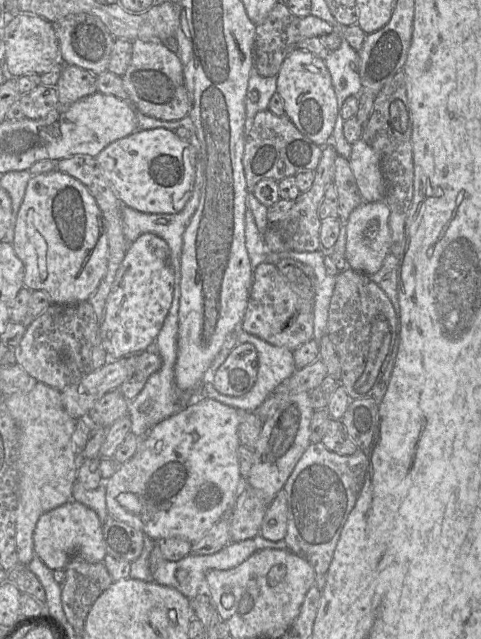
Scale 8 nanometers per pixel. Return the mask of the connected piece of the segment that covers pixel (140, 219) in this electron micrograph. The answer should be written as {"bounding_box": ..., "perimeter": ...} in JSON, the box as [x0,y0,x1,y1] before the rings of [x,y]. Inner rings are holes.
{"bounding_box":[122,160,201,286],"perimeter":[[[196,160],[196,181],[193,193],[182,211],[175,214],[144,213],[123,207],[122,220],[124,235],[128,243],[134,242],[144,233],[152,233],[162,238],[169,246],[174,286],[178,285],[179,267],[183,248],[183,234],[194,215],[200,201],[201,172]]]}

